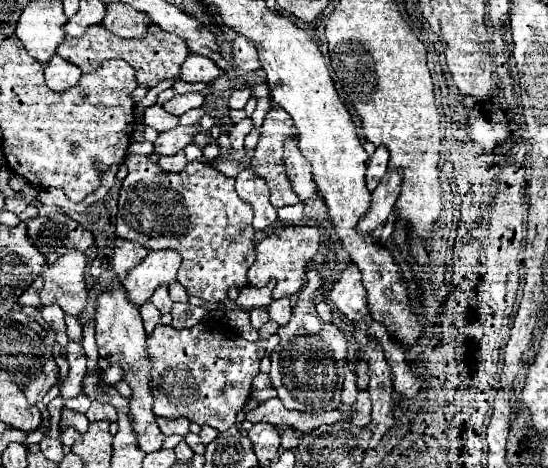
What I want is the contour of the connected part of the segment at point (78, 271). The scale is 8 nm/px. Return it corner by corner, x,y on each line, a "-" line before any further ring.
66,252
48,266
44,276
44,288
40,292
42,305
58,304
64,313
79,317
87,304
88,289
84,284
86,256
82,252

